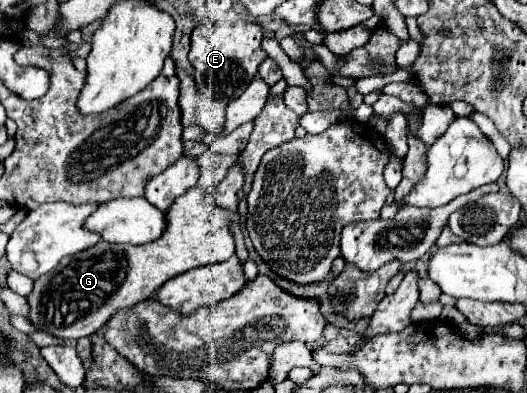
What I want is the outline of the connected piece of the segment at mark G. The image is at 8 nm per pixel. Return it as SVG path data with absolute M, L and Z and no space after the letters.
M197 185L197 187L191 187L167 209L167 231L161 239L147 245L115 245L115 243L99 241L95 247L89 247L71 257L63 257L61 263L49 275L43 275L41 279L35 281L33 293L27 297L29 307L31 307L29 321L35 327L39 327L39 331L51 333L61 339L89 337L95 331L99 331L113 313L125 307L133 307L135 303L147 299L167 279L195 267L227 261L233 255L235 255L235 239L231 231L231 211L225 211L223 207L207 199L205 189Z

